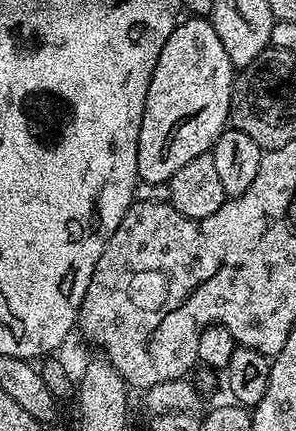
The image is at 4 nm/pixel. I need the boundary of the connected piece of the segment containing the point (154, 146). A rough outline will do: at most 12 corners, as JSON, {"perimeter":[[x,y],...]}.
{"perimeter":[[210,18],[157,57],[137,149],[167,183],[229,123],[229,53]]}

